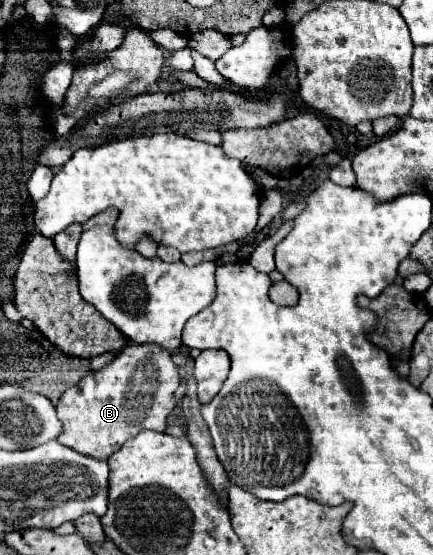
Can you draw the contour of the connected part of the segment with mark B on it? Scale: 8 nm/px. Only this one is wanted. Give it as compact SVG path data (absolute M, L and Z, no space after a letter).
M132 344L132 346L124 346L118 356L104 366L98 372L90 372L88 376L84 376L78 384L70 386L58 406L58 418L64 426L62 434L58 436L58 442L64 446L70 446L82 454L88 456L96 456L100 460L106 460L110 454L114 454L116 450L120 450L120 446L136 436L136 432L140 430L156 430L156 432L164 432L166 430L166 420L168 414L172 412L172 408L176 406L174 402L174 390L180 386L180 376L178 376L178 366L172 362L172 354L164 348L160 348L158 344Z

